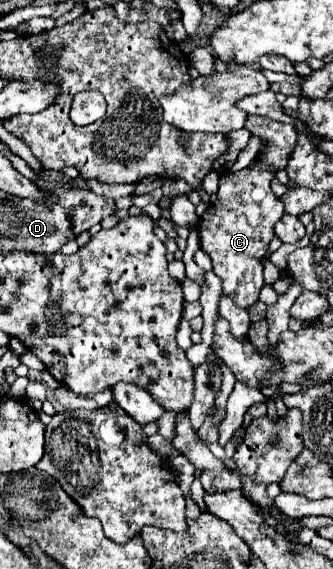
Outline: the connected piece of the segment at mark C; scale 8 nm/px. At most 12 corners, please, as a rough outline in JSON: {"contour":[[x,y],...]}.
{"contour":[[247,116],[261,140],[221,174],[197,222],[223,293],[241,308],[265,284],[261,258],[285,214],[271,192],[297,144],[291,124]]}

